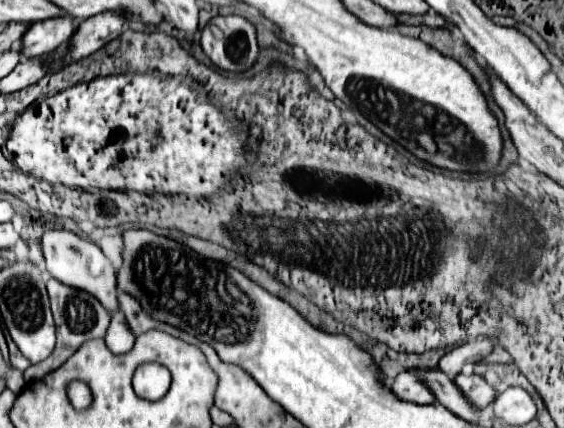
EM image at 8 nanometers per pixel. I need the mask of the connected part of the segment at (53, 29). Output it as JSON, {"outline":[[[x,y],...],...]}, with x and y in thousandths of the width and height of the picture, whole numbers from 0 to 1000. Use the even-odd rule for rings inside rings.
{"outline":[[[122,37],[62,51],[55,56],[55,65],[44,70],[37,89],[37,131],[62,136],[87,126],[101,117],[108,103],[115,103],[129,84],[129,75],[133,75],[133,56]]]}

